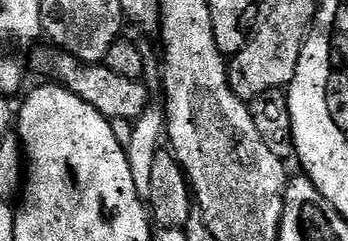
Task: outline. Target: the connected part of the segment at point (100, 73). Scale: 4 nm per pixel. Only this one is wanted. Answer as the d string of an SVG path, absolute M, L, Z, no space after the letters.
M47 48L33 51L33 71L41 73L44 76L41 78L51 79L53 82L63 85L71 93L78 95L78 99L90 103L94 107L94 111L98 111L109 121L126 119L133 122L137 117L143 115L145 109L149 108L148 93L150 93L150 89L143 80L126 79L124 76L110 71L110 67L106 67L102 63L87 65L85 61L79 61L74 55L64 52L62 49Z

